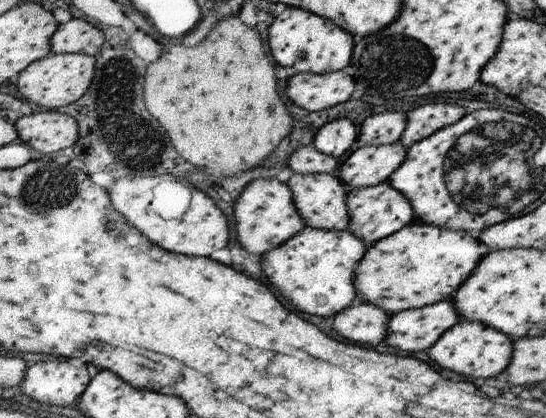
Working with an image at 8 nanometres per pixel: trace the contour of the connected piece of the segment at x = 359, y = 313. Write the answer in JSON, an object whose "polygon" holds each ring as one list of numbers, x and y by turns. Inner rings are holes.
{"polygon":[[357,300,333,316,333,330,355,344,371,344,371,340,379,344,386,337,390,316,375,305]]}

